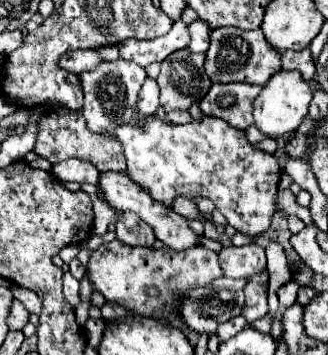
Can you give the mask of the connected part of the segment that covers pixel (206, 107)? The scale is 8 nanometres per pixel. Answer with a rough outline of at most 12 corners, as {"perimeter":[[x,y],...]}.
{"perimeter":[[217,83],[201,99],[203,113],[237,129],[251,125],[259,85]]}

